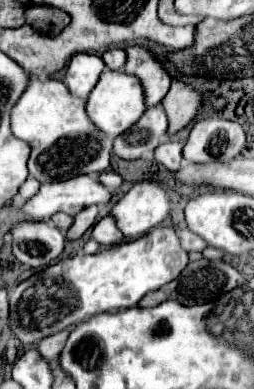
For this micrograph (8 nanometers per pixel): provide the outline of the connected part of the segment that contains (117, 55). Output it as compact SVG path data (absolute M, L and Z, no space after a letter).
M113 48L103 54L103 62L111 70L121 70L125 66L125 50L123 48Z

